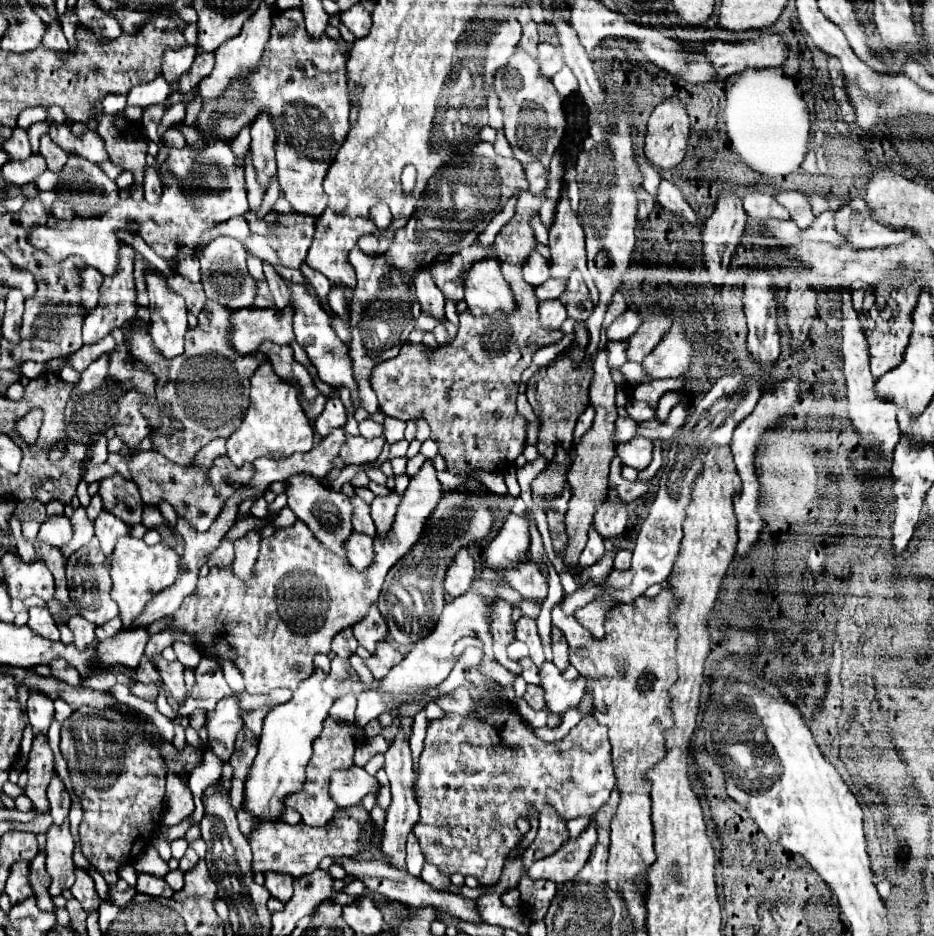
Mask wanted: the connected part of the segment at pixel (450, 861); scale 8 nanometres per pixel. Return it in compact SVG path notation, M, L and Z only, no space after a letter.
M505 703L499 707L475 705L475 713L463 717L447 713L445 719L433 721L427 729L415 783L421 819L413 831L425 859L443 875L449 877L453 873L461 873L475 877L481 885L495 885L503 871L505 859L521 841L515 821L521 815L527 817L529 805L537 811L551 805L567 821L581 815L595 815L595 811L609 799L613 787L615 777L609 737L605 727L599 725L593 715L583 717L559 743L547 745L533 735L513 707Z

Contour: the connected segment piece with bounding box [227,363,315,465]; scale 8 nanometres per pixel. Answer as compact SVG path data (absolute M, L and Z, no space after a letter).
M261 363L251 377L251 403L239 429L227 439L227 457L235 465L255 461L259 457L283 459L297 451L311 451L315 445L315 431L297 401L297 389L291 383L277 379L269 363Z

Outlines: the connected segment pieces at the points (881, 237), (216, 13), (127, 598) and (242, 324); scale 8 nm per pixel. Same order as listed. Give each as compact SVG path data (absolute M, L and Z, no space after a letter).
M853 199L853 203L835 213L835 229L837 233L847 237L853 249L899 245L913 235L911 231L893 231L871 221L869 209L865 207L863 199Z
M203 7L199 11L199 35L197 35L197 47L203 53L215 53L225 39L233 39L237 31L241 31L243 23L253 15L253 9L241 9L241 11L223 11L213 7Z
M121 537L117 539L115 551L111 555L111 579L113 589L111 597L119 605L119 617L125 627L131 627L133 619L143 611L147 601L165 587L173 585L173 579L177 579L177 563L179 555L165 543L147 545L143 539L135 537Z
M257 307L235 311L231 315L233 331L229 333L229 347L233 347L233 351L237 351L239 355L251 355L257 351L263 339L271 339L279 345L289 345L293 341L291 315L291 307L277 313Z

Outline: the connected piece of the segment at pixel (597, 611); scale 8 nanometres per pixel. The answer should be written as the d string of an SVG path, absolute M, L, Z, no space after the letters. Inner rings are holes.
M599 593L589 605L575 611L577 623L581 623L587 631L591 631L593 637L603 639L605 637L605 621L607 613L619 605L619 599L609 593ZM611 597L611 599L609 599Z

